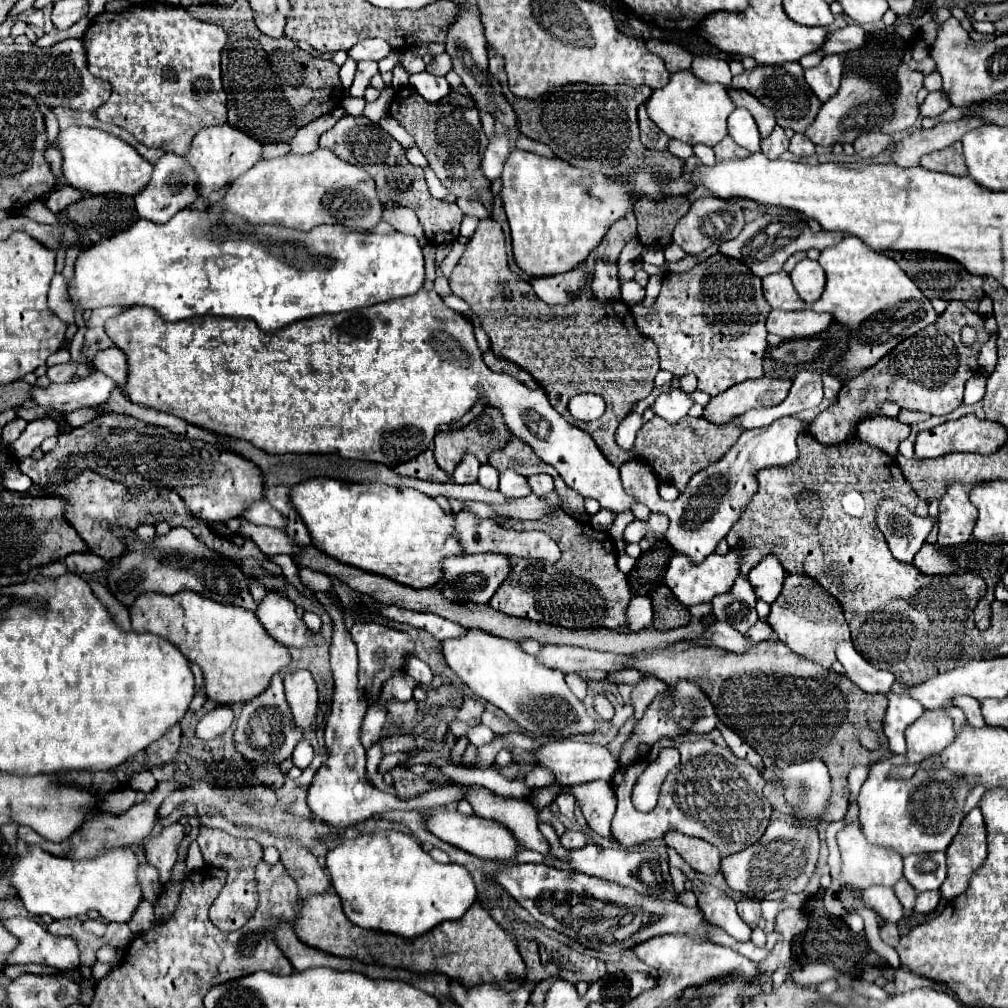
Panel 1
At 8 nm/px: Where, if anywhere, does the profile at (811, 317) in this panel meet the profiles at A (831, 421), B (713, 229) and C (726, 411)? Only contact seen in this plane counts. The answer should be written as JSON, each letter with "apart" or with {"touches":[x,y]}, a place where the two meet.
{"A":"apart","B":"apart","C":"apart"}

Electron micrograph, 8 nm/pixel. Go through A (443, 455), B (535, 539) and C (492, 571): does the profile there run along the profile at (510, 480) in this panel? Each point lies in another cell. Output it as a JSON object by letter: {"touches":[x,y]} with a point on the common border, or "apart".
{"A":"apart","B":"apart","C":"apart"}

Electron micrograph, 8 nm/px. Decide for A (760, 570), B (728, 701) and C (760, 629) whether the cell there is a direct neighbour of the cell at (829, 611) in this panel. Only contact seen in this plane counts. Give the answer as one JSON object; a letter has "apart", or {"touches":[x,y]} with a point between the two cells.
{"A":{"touches":[780,591]},"B":{"touches":[802,656]},"C":{"touches":[771,628]}}

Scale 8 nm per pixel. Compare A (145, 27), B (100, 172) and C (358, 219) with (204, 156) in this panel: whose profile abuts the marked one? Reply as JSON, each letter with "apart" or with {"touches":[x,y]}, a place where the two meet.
{"A":{"touches":[199,130]},"B":"apart","C":{"touches":[237,178]}}

